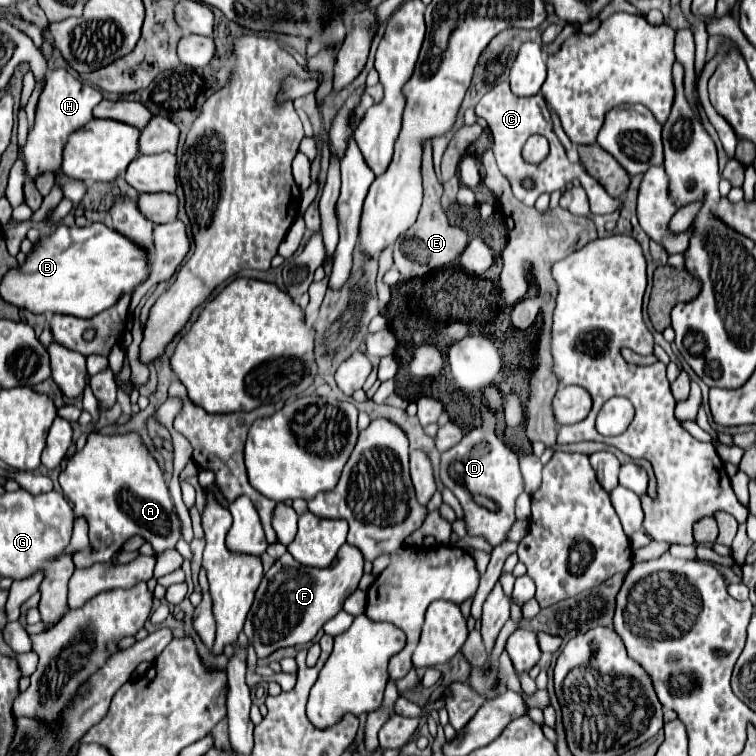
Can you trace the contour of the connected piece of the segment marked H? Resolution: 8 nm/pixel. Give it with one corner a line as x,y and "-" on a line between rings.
53,70
47,76
47,84
45,90
39,98
37,104
37,114
35,114
35,122
33,128
27,134
25,146
21,148
21,156
15,160
11,172
9,172
9,184
5,190
5,198
9,200
11,206
19,206
25,202
23,196
23,182
25,178
35,180
39,174
43,172
59,172
61,170
61,162
63,162
63,148
67,144
69,134
77,132
81,126
85,126
89,120
93,120
93,108
103,100
101,92
85,82
81,82
79,78
75,78
71,72
67,70

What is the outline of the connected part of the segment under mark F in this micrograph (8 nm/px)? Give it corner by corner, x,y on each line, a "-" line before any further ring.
345,544
337,560
329,568
307,568
283,554
263,576
255,602
245,620
245,636
255,648
257,658
267,658
279,648
311,642
327,620
331,620
341,608
345,598
355,592
363,576
363,556
355,546

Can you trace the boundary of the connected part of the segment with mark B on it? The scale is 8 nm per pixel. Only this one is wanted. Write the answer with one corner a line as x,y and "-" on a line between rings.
99,222
85,228
61,224
51,236
41,236
19,270
11,270
11,274
3,278
1,294
7,302
15,302
15,306
35,314
57,312
93,318
115,306
123,294
133,294
135,288
149,278
149,268
151,252
115,228

